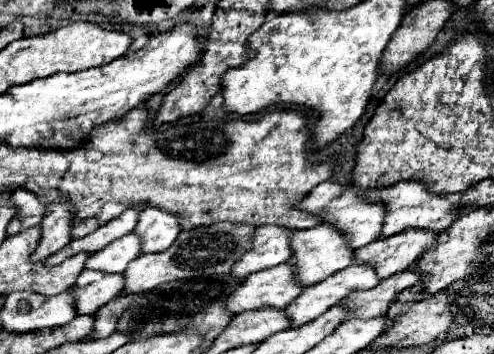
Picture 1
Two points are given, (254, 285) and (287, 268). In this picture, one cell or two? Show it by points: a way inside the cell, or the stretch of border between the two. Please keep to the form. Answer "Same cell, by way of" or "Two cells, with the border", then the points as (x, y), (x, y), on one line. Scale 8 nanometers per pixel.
Same cell, by way of (254, 288), (268, 288)

